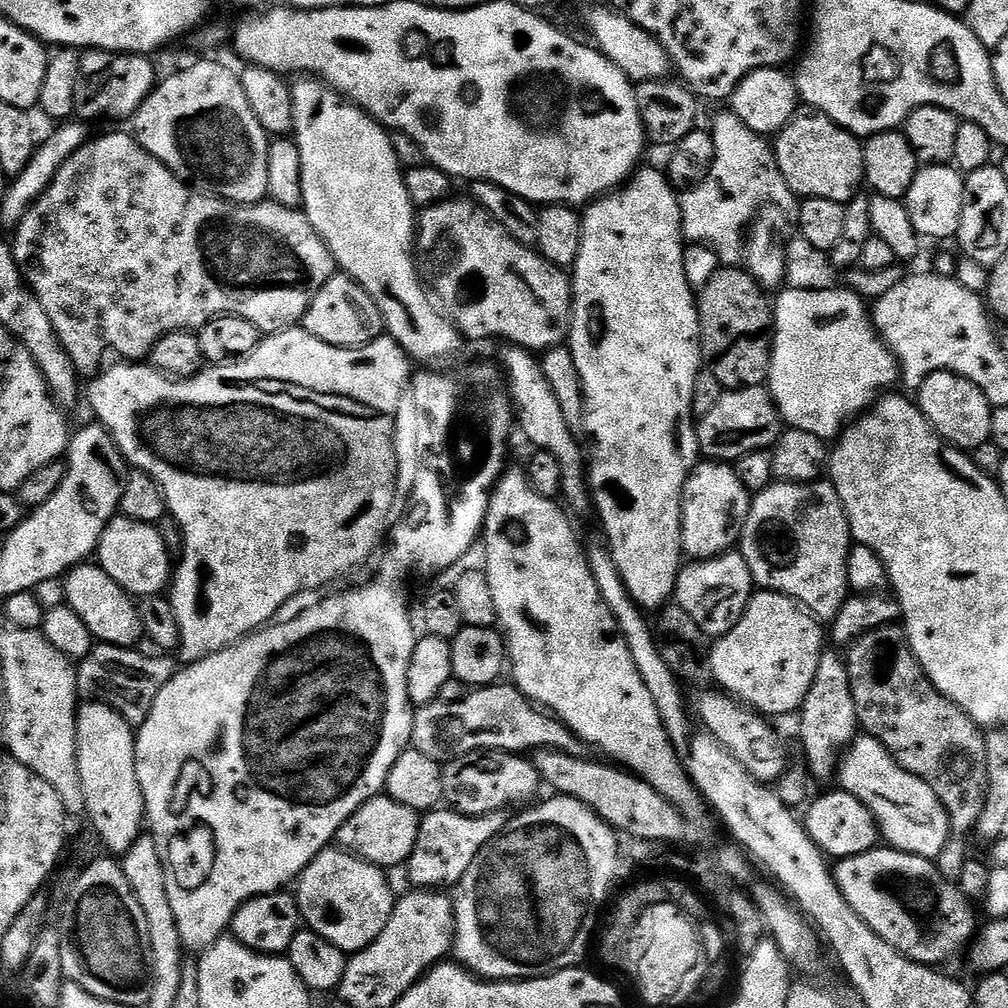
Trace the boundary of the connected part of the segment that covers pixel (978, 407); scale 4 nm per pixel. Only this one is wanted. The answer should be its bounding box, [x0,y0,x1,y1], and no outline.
[918,372,993,450]

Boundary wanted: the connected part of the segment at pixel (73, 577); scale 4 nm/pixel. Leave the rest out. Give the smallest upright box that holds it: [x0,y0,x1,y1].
[63,562,144,648]

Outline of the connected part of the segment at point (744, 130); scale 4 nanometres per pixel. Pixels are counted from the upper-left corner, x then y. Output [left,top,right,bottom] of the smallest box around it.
[680,112,798,267]

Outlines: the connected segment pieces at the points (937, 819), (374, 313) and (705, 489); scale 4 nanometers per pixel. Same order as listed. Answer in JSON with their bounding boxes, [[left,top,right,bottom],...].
[[836,735,948,860],[302,274,386,348],[682,462,750,561]]

